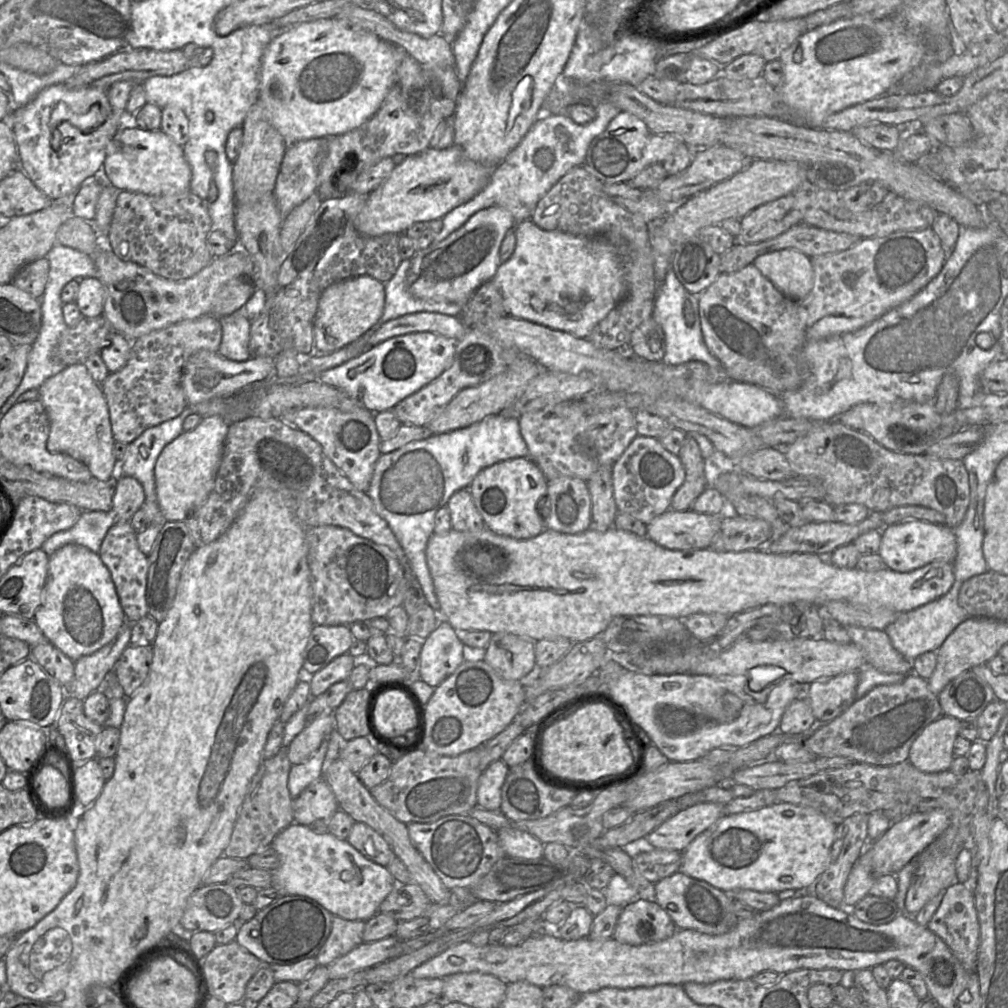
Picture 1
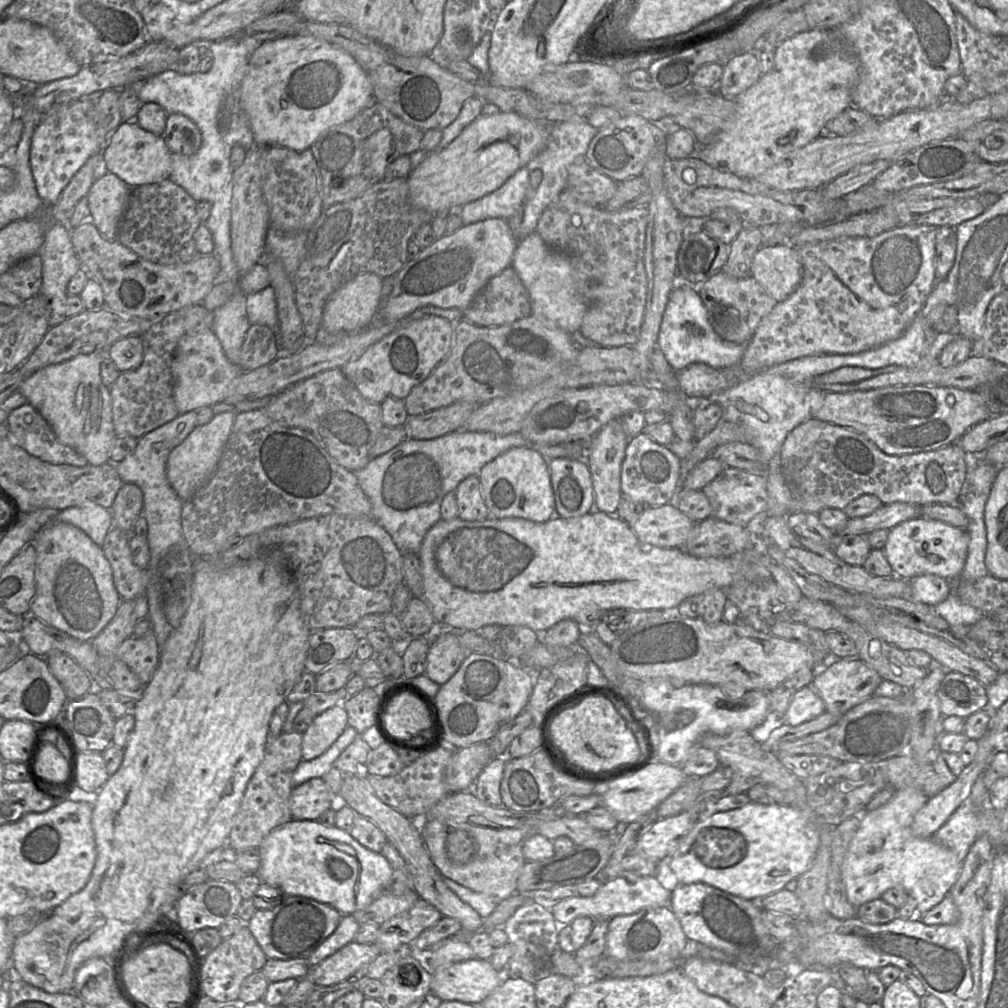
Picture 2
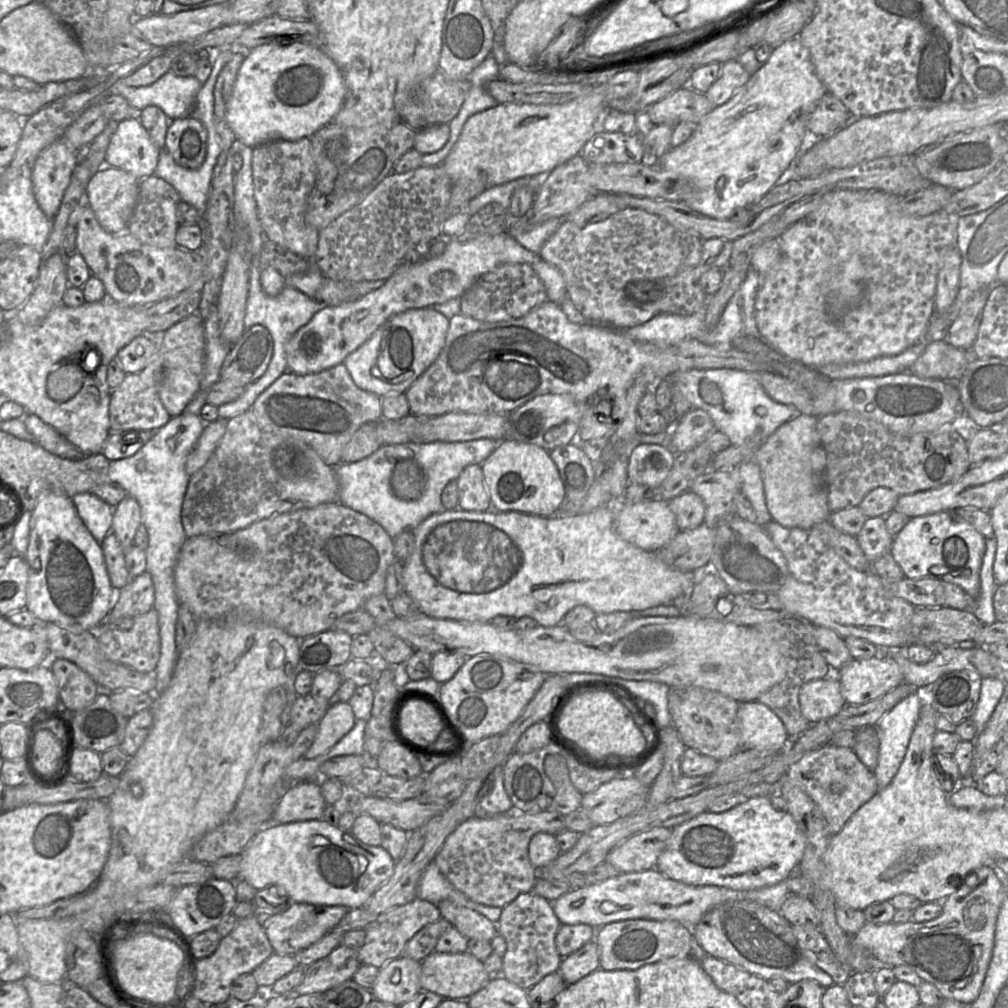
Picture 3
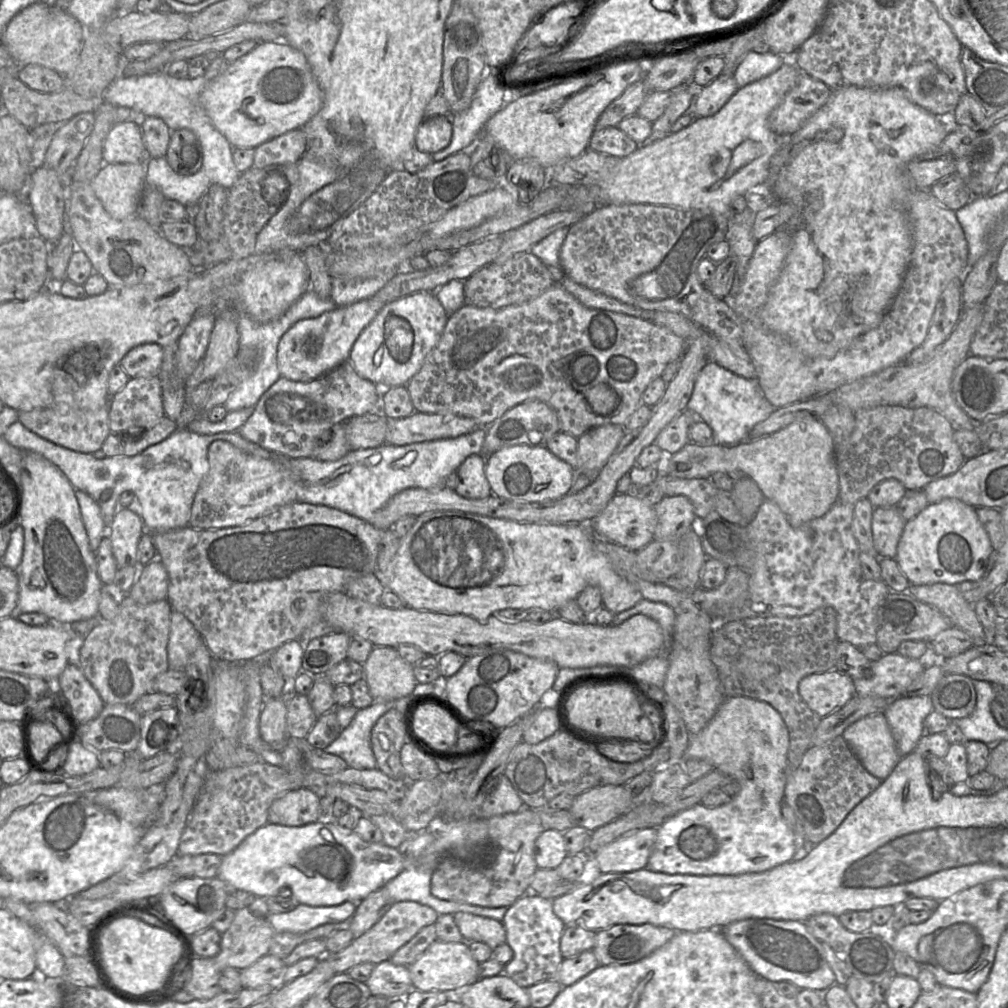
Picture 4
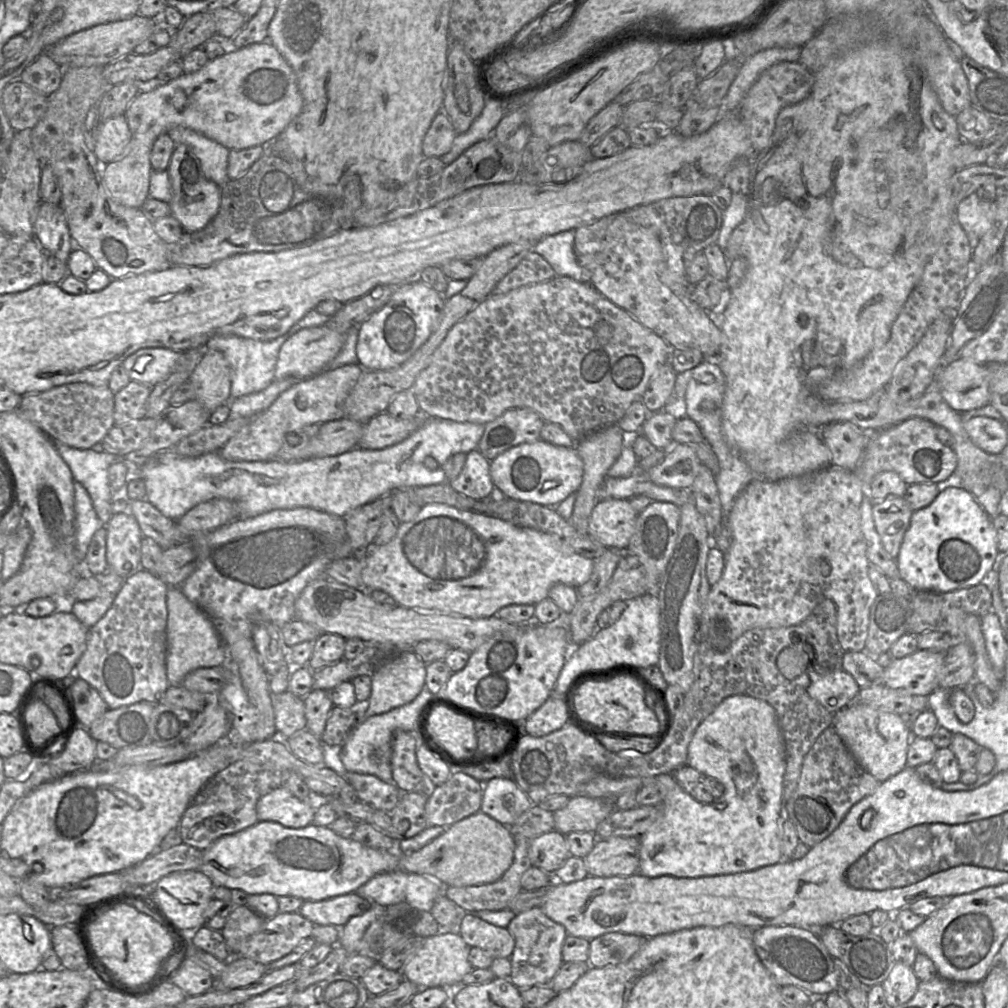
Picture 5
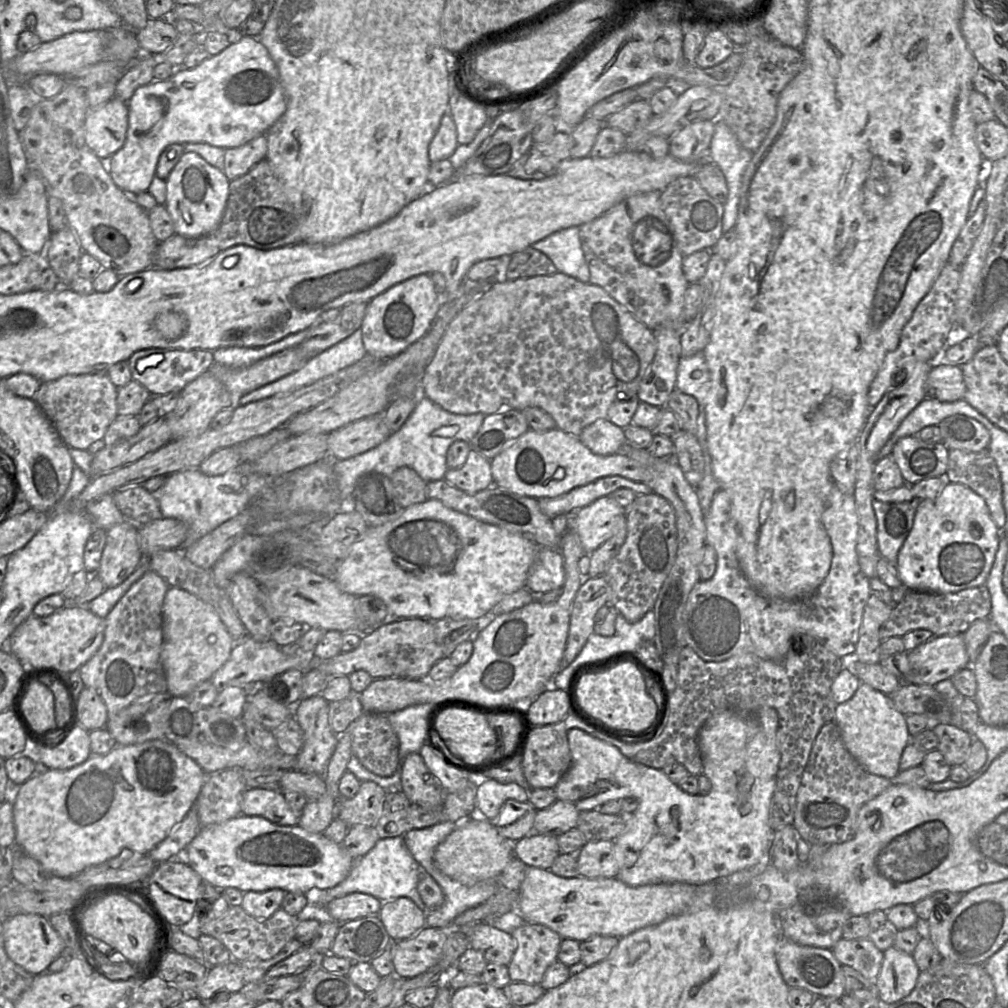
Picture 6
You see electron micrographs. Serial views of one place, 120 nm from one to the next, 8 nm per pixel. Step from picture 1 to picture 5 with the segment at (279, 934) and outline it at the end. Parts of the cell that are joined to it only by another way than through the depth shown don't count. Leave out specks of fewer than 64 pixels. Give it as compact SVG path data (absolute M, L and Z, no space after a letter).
M347 893L321 901L304 901L299 913L314 925L342 928L350 918L363 914L373 903L357 893Z

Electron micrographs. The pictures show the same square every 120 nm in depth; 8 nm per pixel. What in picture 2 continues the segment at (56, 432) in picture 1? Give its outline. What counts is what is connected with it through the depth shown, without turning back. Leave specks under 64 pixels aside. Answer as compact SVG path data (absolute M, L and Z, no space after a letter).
M93 352L48 365L30 376L18 390L46 420L58 441L83 455L93 466L110 461L116 438L110 390L100 376L100 365L105 358L109 358L108 352Z

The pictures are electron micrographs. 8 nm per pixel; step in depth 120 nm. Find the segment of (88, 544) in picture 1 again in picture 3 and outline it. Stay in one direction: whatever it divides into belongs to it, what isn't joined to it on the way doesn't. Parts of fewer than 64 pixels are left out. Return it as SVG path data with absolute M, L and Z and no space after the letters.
M79 493L71 499L84 525L102 545L112 531L113 507L91 493Z

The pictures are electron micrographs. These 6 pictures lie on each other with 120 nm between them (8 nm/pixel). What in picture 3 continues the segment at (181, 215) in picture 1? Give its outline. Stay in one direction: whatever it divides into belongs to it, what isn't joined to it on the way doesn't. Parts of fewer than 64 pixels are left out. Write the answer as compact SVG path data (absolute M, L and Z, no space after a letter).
M150 175L140 180L139 192L127 232L135 236L141 243L158 248L176 248L175 235L180 226L176 218L176 207L180 202L177 191L165 180Z

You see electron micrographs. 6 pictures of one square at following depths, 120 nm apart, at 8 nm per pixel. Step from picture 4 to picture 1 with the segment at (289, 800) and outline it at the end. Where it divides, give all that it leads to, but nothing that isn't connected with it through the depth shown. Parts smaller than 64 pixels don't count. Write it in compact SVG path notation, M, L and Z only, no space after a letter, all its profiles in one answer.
M321 778L293 799L294 823L309 826L317 820L329 820L339 809L333 791Z

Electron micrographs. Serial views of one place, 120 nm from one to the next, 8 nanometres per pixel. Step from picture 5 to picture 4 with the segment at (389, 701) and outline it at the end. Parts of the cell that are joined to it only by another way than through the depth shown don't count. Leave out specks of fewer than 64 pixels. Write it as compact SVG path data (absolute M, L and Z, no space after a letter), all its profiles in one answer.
M391 646L374 647L363 663L364 678L374 702L388 702L411 695L418 681L414 666Z

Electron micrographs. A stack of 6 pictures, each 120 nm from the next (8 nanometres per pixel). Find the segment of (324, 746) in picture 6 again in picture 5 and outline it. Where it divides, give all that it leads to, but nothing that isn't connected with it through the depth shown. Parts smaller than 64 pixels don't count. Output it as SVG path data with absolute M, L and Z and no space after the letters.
M312 689L304 698L306 729L321 739L327 718L334 707L330 691Z

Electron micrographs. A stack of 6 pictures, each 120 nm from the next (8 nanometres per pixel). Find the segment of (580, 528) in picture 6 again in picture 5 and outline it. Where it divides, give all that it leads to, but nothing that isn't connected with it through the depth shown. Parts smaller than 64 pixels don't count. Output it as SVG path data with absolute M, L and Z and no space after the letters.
M601 499L592 510L588 534L607 548L626 552L637 516L628 499Z

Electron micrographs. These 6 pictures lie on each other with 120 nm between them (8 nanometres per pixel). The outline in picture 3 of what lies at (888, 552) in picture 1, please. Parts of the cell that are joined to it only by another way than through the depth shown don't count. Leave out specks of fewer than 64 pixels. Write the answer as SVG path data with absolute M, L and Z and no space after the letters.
M949 511L910 518L894 537L889 553L910 579L932 578L961 587L970 597L970 607L979 595L979 571L985 537L970 524L954 518Z

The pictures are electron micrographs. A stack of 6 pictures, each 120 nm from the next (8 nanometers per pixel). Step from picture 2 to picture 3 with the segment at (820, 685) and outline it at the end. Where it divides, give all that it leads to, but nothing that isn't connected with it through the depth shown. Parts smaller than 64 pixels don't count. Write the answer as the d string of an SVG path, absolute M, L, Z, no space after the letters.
M885 653L872 658L852 659L833 674L840 682L841 694L846 705L861 705L887 694L903 682L903 674L898 663Z

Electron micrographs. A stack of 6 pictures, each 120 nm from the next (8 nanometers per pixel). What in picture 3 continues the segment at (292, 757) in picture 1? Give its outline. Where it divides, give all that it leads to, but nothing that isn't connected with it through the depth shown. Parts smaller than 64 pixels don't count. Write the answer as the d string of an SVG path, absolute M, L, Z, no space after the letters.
M333 700L317 723L317 734L312 745L304 754L305 758L315 758L330 750L353 728L355 722L356 717L350 704Z

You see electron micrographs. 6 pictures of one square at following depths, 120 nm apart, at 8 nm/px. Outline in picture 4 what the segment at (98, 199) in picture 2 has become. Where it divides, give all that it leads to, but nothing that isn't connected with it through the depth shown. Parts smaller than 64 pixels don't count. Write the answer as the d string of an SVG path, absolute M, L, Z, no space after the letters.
M104 163L91 186L112 218L123 220L134 216L146 186L146 164Z

